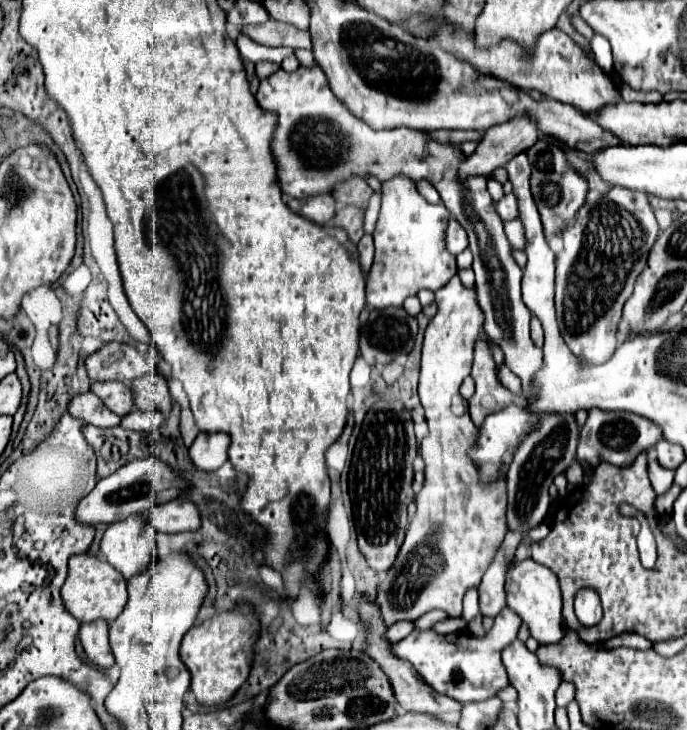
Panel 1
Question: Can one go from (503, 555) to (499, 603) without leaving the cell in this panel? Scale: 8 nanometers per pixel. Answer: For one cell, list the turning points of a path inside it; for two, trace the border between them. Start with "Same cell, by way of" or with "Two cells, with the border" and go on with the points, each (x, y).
Same cell, by way of (494, 579)

